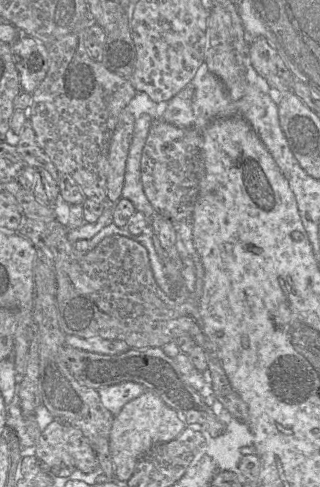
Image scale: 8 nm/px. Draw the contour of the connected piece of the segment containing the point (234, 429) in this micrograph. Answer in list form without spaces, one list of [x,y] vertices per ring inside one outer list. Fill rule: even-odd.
[[[217,400],[210,403],[216,416],[224,423],[224,432],[217,437],[207,436],[205,453],[209,455],[217,464],[219,471],[237,471],[238,464],[242,458],[241,448],[253,445],[254,437],[246,423],[234,418]]]

